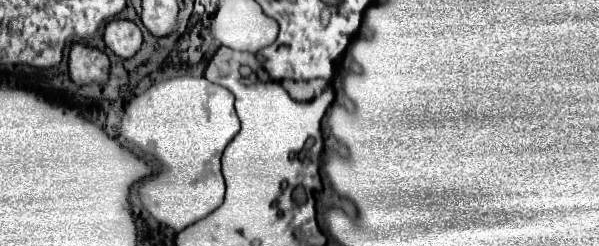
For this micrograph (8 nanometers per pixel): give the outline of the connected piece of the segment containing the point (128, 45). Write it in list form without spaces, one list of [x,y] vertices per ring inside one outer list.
[[[110,20],[104,28],[104,42],[120,58],[132,58],[142,46],[142,32],[132,20]]]

